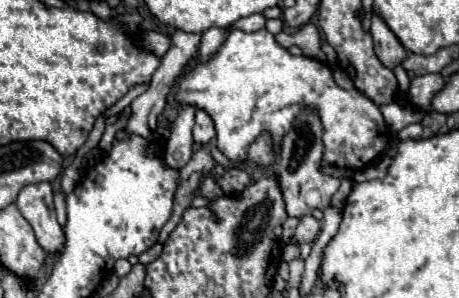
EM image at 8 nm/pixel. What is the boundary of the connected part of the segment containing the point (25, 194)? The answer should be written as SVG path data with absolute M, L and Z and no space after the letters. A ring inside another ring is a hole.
M37 182L21 188L17 196L17 208L25 220L33 226L37 242L47 252L63 248L63 228L55 218L53 188L49 182Z

